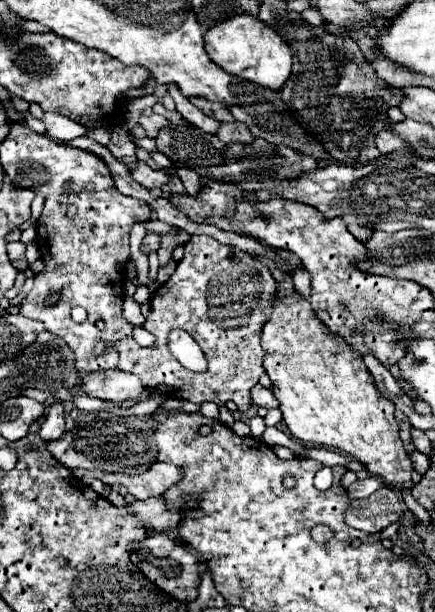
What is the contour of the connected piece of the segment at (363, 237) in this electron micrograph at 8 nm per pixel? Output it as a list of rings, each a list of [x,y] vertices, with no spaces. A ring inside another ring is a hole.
[[[349,223],[349,231],[351,231],[361,243],[367,243],[369,237],[371,237],[371,233],[373,233],[373,229],[363,227],[363,225],[359,225],[359,223]]]

